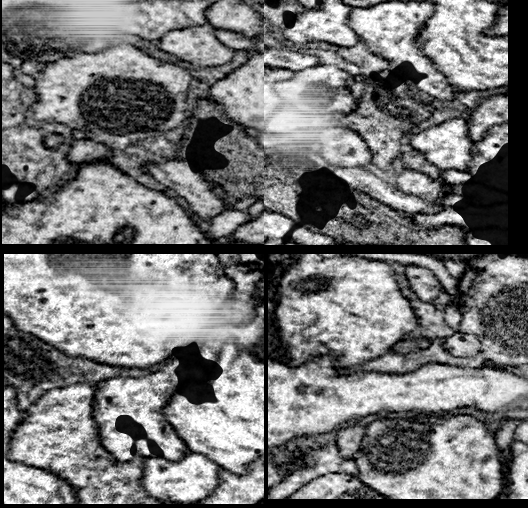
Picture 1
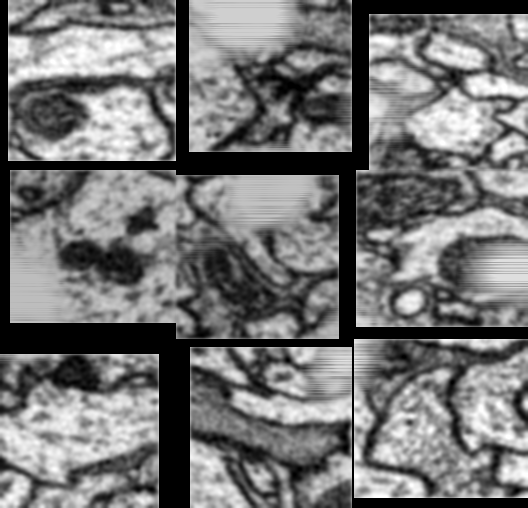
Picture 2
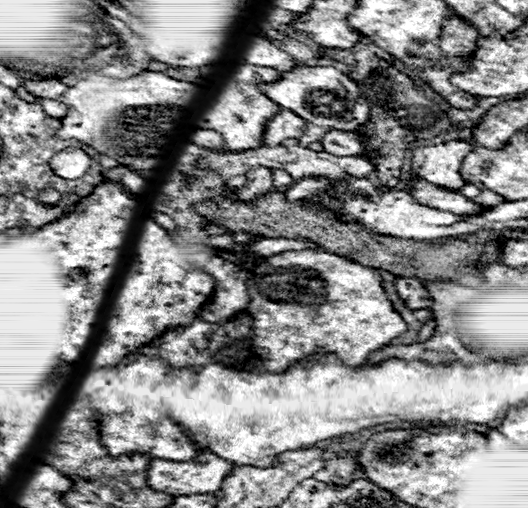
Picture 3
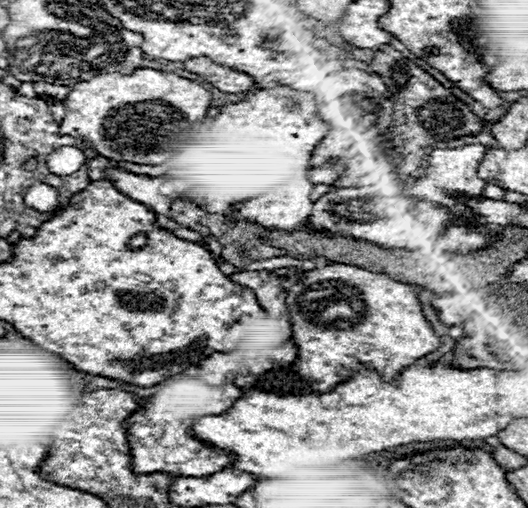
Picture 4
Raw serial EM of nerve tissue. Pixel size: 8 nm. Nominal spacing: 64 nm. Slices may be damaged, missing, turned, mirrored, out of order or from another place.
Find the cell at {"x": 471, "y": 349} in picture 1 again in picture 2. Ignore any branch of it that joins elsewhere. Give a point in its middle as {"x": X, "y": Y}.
{"x": 116, "y": 8}

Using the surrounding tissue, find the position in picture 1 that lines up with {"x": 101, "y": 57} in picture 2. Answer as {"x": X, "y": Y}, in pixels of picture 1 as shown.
{"x": 450, "y": 393}

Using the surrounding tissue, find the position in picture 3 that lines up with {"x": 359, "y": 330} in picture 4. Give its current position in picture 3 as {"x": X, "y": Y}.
{"x": 326, "y": 313}

